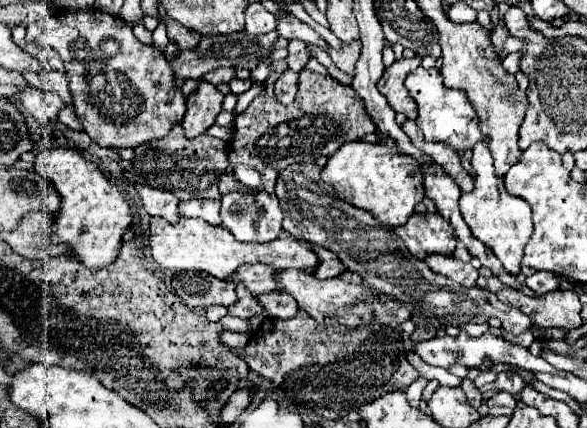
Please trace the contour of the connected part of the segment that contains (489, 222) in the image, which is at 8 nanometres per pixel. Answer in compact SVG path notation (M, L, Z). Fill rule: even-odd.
M479 141L473 147L471 165L477 173L475 175L475 189L469 193L461 193L461 199L459 199L461 215L463 215L465 223L469 225L471 233L497 255L497 259L503 263L503 267L511 275L517 275L521 271L523 249L525 249L525 245L531 237L531 231L533 231L531 207L521 197L507 193L503 177L499 177L495 167L493 167L493 155L491 155L485 141Z

